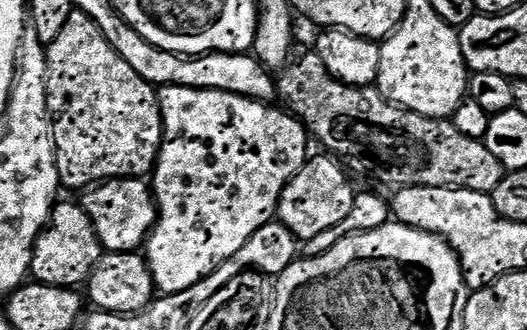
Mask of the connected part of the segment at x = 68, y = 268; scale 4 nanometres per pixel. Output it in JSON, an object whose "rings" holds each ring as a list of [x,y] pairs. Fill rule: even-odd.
{"rings":[[[61,200],[48,216],[48,224],[38,235],[32,249],[31,276],[39,284],[53,285],[63,289],[83,286],[92,276],[94,267],[102,256],[102,246],[94,231],[90,215],[86,215],[83,204]]]}

